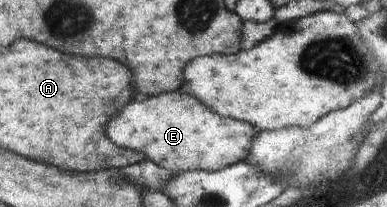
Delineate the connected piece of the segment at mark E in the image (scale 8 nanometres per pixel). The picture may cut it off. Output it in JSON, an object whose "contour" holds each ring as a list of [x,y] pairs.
{"contour":[[[181,89],[131,101],[119,115],[106,122],[105,130],[117,146],[146,154],[147,160],[174,173],[191,170],[213,172],[245,161],[250,156],[254,137],[258,134],[254,126],[211,112],[197,97],[189,96],[187,91]]]}

